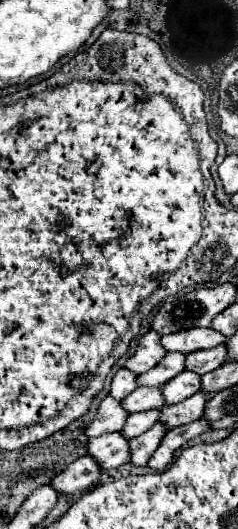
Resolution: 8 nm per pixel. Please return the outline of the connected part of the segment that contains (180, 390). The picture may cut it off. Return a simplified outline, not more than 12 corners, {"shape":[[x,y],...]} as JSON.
{"shape":[[194,371],[164,383],[168,405],[180,403],[200,391],[200,375]]}

